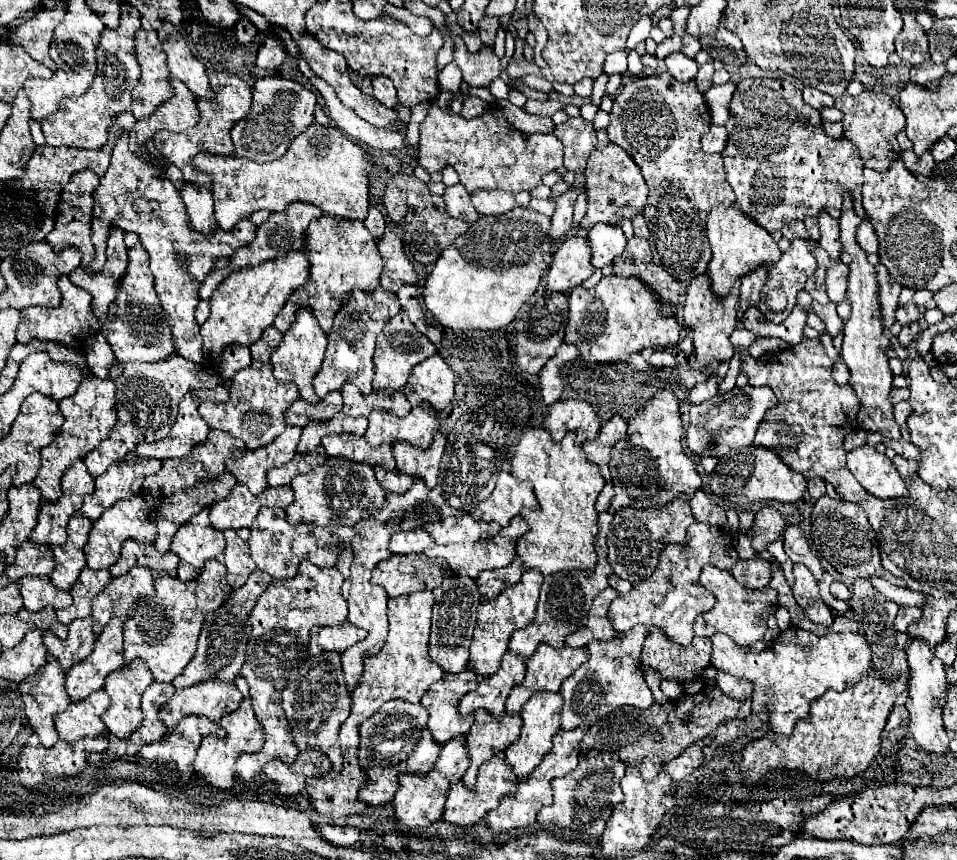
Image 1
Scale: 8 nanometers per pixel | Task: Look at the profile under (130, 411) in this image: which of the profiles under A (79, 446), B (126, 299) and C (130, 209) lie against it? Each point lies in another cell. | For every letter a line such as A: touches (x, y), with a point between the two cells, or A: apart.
A: touches (115, 422)
B: touches (144, 362)
C: touches (188, 359)

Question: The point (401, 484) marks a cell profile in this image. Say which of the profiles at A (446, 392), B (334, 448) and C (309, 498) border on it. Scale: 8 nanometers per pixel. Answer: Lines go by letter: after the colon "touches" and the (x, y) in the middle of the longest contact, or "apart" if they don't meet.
A: apart
B: touches (384, 469)
C: touches (377, 482)

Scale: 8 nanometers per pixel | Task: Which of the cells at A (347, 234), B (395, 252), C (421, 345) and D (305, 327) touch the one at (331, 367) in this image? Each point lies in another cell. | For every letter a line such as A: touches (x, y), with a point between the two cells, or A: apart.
A: touches (346, 303)
B: touches (386, 290)
C: touches (375, 348)
D: touches (319, 369)

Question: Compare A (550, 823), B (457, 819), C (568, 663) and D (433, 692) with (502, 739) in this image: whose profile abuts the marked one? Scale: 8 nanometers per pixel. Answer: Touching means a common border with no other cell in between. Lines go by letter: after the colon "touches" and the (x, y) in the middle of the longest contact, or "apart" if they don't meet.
A: apart
B: touches (477, 774)
C: touches (512, 713)
D: touches (471, 725)

